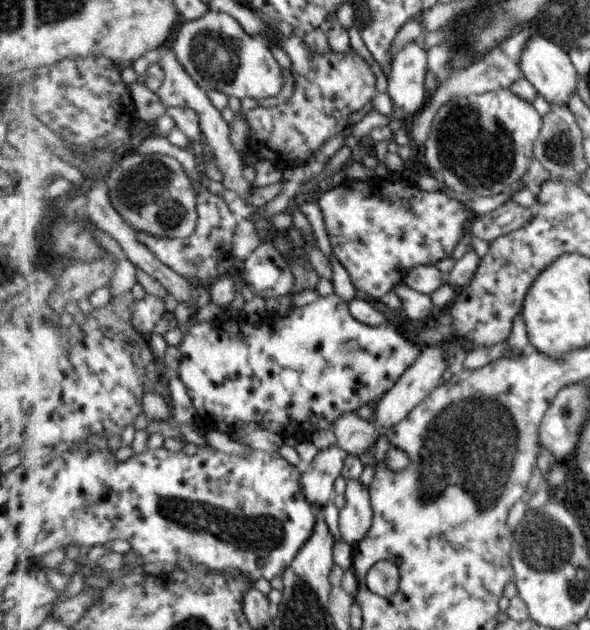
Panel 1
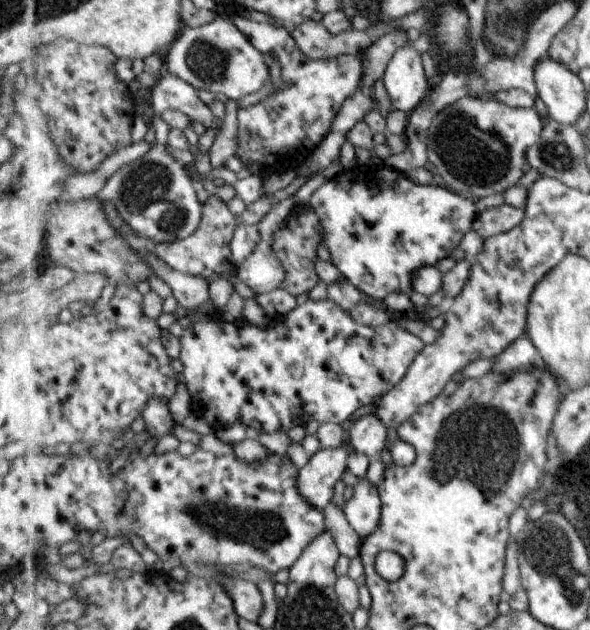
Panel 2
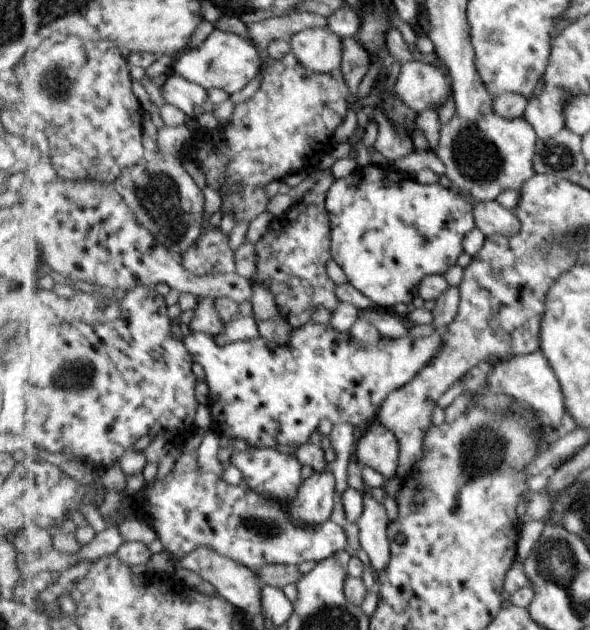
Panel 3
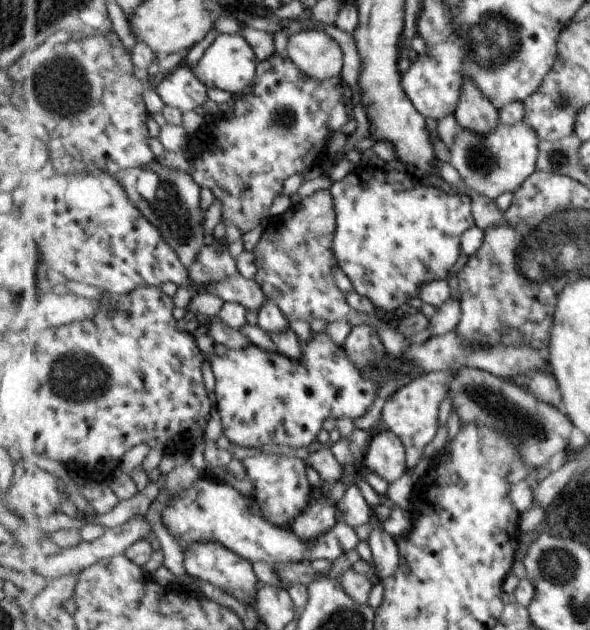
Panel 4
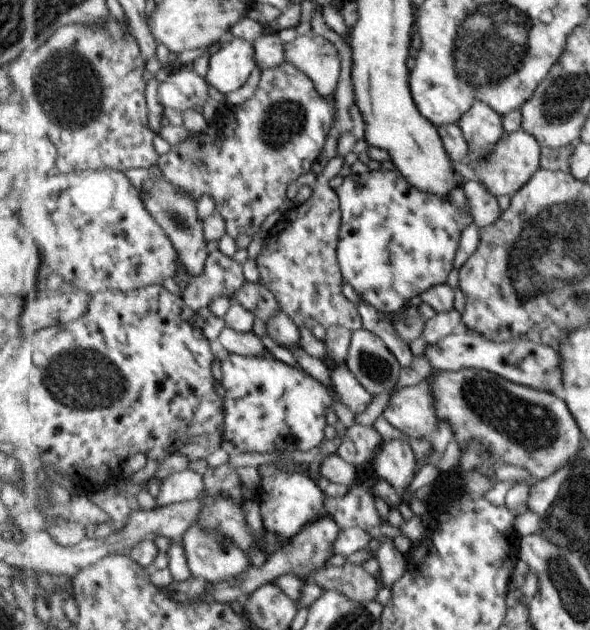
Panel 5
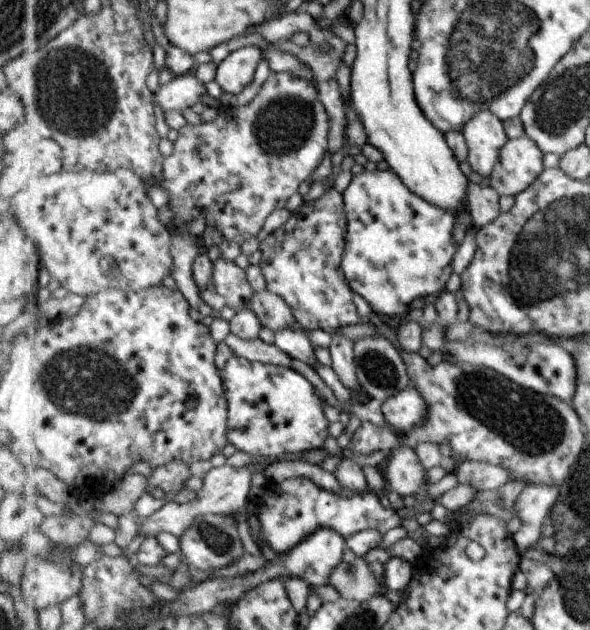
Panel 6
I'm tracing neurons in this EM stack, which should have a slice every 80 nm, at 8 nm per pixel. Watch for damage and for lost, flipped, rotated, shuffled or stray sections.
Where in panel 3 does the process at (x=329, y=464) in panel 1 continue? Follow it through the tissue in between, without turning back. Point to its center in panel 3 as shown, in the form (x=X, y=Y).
(x=316, y=504)

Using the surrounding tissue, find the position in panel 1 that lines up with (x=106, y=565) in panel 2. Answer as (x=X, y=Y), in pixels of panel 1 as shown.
(x=102, y=568)

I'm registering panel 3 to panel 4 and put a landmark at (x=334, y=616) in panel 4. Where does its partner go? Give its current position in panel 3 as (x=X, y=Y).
(x=334, y=616)

